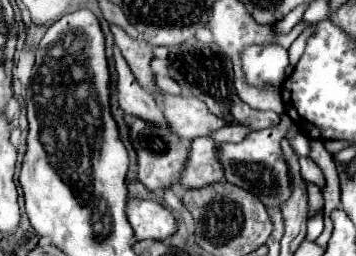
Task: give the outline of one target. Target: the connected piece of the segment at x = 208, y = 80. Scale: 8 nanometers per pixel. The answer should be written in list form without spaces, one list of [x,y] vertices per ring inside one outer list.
[[[187,41],[177,47],[169,49],[169,75],[181,85],[181,89],[197,99],[201,99],[207,109],[217,115],[219,119],[225,119],[231,125],[243,125],[249,129],[267,129],[279,123],[279,115],[275,111],[257,111],[247,107],[233,89],[233,65],[231,59],[225,57],[223,51],[215,43],[199,43],[199,41]]]

